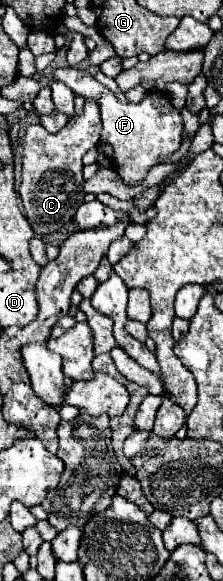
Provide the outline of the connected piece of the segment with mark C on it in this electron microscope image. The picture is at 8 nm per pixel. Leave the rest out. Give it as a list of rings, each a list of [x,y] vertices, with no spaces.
[[[86,102],[84,112],[74,116],[64,130],[48,134],[40,124],[30,124],[22,136],[22,178],[20,198],[26,208],[26,216],[34,222],[40,234],[60,232],[68,224],[78,206],[84,202],[84,178],[82,156],[88,148],[100,142],[100,110],[94,102]]]

